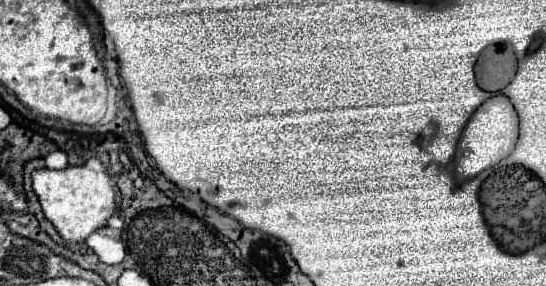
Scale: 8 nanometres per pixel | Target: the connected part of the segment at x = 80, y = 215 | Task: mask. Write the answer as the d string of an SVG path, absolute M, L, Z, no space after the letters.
M68 166L64 170L34 170L32 190L42 204L44 216L54 224L66 242L84 242L92 232L106 226L106 220L116 212L114 178L104 170L90 170L88 166Z

